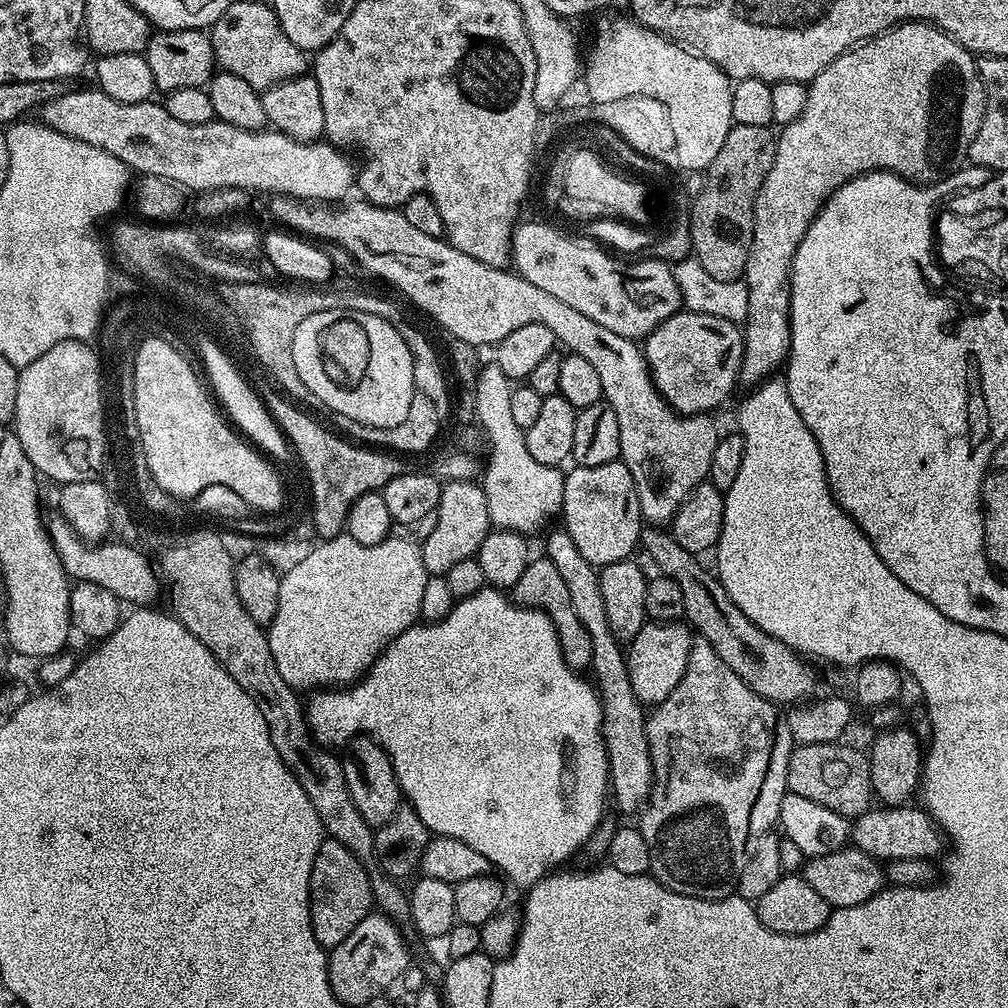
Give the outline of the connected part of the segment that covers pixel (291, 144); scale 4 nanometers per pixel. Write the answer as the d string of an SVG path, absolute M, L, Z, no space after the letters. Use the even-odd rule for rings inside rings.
M92 86L81 92L73 90L54 98L43 105L38 114L46 127L58 130L58 134L66 134L66 138L86 142L86 146L98 146L98 150L106 150L106 154L114 154L114 158L118 158L118 162L125 164L133 173L140 172L141 177L157 176L171 181L181 189L193 188L193 193L196 194L214 192L221 188L242 188L253 193L268 192L267 194L290 196L302 201L340 202L348 191L353 191L356 182L357 169L354 164L352 168L351 162L340 153L343 151L331 142L295 140L275 130L251 132L218 119L202 126L190 126L186 122L178 122L178 118L170 118L163 103L114 102L114 98Z

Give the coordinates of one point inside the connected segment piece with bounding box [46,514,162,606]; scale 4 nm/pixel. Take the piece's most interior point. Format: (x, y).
(119, 567)

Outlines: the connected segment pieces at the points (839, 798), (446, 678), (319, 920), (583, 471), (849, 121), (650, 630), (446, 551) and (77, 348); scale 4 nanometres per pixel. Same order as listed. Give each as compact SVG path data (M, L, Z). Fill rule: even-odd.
M844 743L796 744L790 754L788 790L826 806L826 810L834 810L834 814L855 818L873 807L872 779L867 755Z
M480 588L474 594L457 599L446 618L413 624L405 632L398 634L398 638L391 640L379 658L368 667L367 672L351 686L341 686L335 690L316 690L309 696L312 697L306 700L306 715L308 727L312 729L312 737L317 744L344 746L361 734L377 740L394 766L394 774L407 807L413 808L418 818L422 818L429 833L466 842L466 846L483 854L491 862L493 869L499 872L500 868L499 875L509 885L514 880L520 880L520 890L528 889L528 880L537 884L545 876L567 865L564 863L579 848L585 847L604 818L604 799L609 799L610 785L600 693L587 675L568 666L560 649L554 622L550 622L548 615L538 608L525 608L523 604L513 602L499 588Z
M326 838L320 843L310 874L308 901L314 938L324 949L336 948L338 942L350 938L354 926L358 926L358 922L362 922L362 918L373 911L372 883L368 874L365 861L350 854L342 842Z
M621 459L606 462L606 466L586 466L585 468L576 466L573 469L573 472L569 476L567 473L562 480L559 511L564 512L564 521L562 521L564 531L570 534L570 538L574 538L574 546L578 546L582 558L586 558L586 562L590 562L597 569L619 560L629 559L633 555L632 551L640 544L642 531L640 503L630 470Z
M905 22L895 25L879 36L858 44L848 52L842 53L826 70L822 70L807 85L808 97L806 106L794 122L783 125L776 137L776 153L774 154L774 166L770 166L770 174L762 182L762 190L758 190L758 198L754 206L754 238L750 242L750 258L746 258L746 270L742 281L749 290L748 317L742 324L742 335L744 337L744 357L740 363L741 385L755 386L765 378L771 377L776 367L783 365L788 359L788 347L792 341L792 327L790 326L790 274L794 254L814 218L820 213L820 207L833 196L834 193L846 182L863 172L892 172L895 176L901 176L904 180L911 180L914 184L937 184L938 181L952 176L958 169L965 167L970 142L978 134L984 117L984 87L980 81L980 75L976 69L976 56L963 48L953 36L947 36L941 28L927 22Z
M645 622L642 630L627 645L626 659L628 673L630 674L630 686L634 688L634 694L645 706L661 704L682 682L682 674L686 674L686 666L690 658L694 632L687 623L673 622L671 624L658 624Z
M475 479L451 480L441 487L440 501L436 507L438 522L430 536L422 540L420 553L422 563L429 574L442 576L463 560L471 560L482 546L490 529L493 527L490 514L487 512L486 494Z
M63 340L34 362L19 369L18 402L14 417L14 431L18 439L24 441L24 449L32 465L44 470L48 464L48 476L57 480L57 485L73 484L89 478L99 477L104 468L104 444L106 445L106 400L100 397L101 357L93 346L79 340Z

